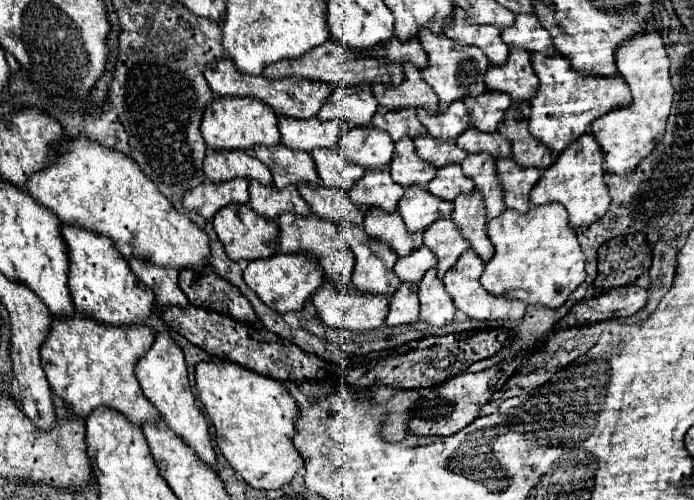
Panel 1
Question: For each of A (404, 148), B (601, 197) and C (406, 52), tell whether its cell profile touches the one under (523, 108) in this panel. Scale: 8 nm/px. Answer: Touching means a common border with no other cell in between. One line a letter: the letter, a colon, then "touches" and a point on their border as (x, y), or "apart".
A: apart
B: touches (550, 165)
C: apart

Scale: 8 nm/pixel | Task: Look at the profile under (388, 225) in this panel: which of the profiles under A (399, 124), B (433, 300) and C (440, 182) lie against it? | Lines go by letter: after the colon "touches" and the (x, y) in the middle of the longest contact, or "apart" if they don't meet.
A: apart
B: apart
C: apart

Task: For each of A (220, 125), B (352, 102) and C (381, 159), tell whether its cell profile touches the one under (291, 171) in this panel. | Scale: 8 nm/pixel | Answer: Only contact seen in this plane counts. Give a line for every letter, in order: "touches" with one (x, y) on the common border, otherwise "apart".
A: touches (266, 145)
B: apart
C: apart

